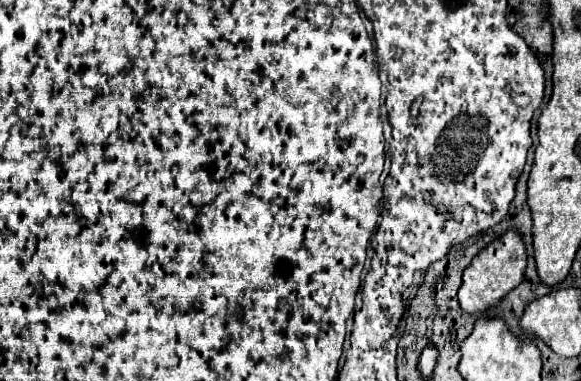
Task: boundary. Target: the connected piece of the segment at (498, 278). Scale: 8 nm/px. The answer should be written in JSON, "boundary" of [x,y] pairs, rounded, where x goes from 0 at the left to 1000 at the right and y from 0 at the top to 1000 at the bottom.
{"boundary":[[[876,598],[866,619],[852,625],[814,677],[814,688],[797,714],[797,745],[790,756],[790,798],[807,824],[835,819],[842,803],[855,798],[876,761],[897,745],[900,719],[907,698],[907,656],[897,625],[897,609],[886,598]]]}

